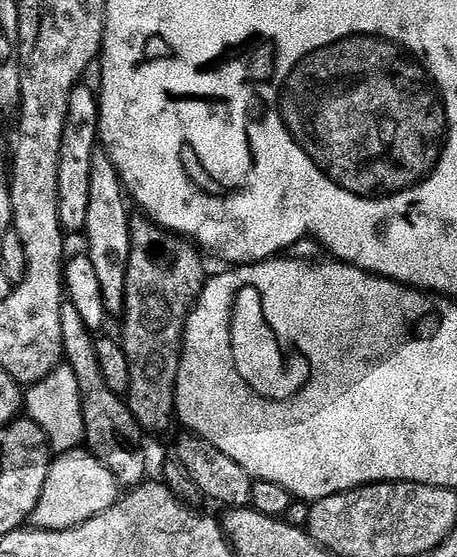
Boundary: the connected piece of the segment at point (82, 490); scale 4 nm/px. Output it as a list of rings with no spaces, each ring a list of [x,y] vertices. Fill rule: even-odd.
[[[87,449],[65,451],[57,454],[48,467],[46,485],[42,489],[42,497],[38,497],[38,505],[34,505],[30,523],[42,531],[65,531],[101,515],[113,507],[117,498],[118,484],[114,473],[110,473],[98,456]]]

